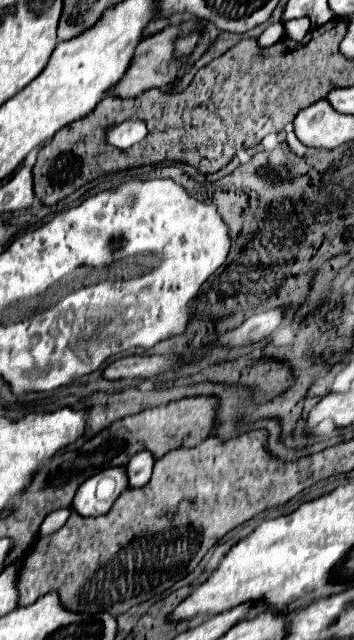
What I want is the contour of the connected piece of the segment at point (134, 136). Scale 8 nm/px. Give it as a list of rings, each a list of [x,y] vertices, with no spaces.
[[[125,120],[121,124],[115,124],[109,132],[107,132],[107,142],[115,148],[127,150],[133,144],[141,142],[147,136],[145,132],[145,124],[141,120]]]

